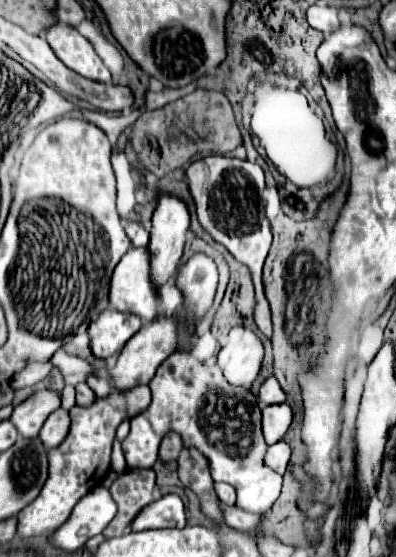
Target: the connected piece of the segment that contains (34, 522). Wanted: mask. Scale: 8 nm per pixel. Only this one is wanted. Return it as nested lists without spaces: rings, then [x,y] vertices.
[[[141,386],[123,394],[113,390],[105,398],[95,398],[91,406],[73,406],[69,410],[71,416],[69,434],[53,452],[49,452],[49,478],[37,500],[33,500],[33,504],[29,504],[25,512],[21,512],[17,524],[19,538],[49,536],[69,520],[75,504],[93,488],[97,488],[105,478],[109,470],[111,446],[115,440],[117,426],[123,420],[131,418],[133,414],[143,412],[149,406],[149,400],[151,400],[149,386]]]

